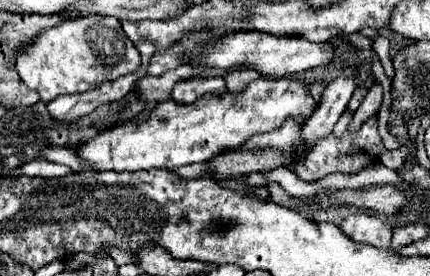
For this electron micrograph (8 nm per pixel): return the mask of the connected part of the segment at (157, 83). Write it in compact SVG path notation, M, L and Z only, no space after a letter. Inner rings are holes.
M178 66L174 70L168 70L166 74L154 78L154 76L146 76L138 82L138 92L142 94L142 98L146 98L146 102L162 102L170 98L170 90L174 88L174 84L178 80L186 80L190 76L226 76L232 70L190 70L190 66Z

